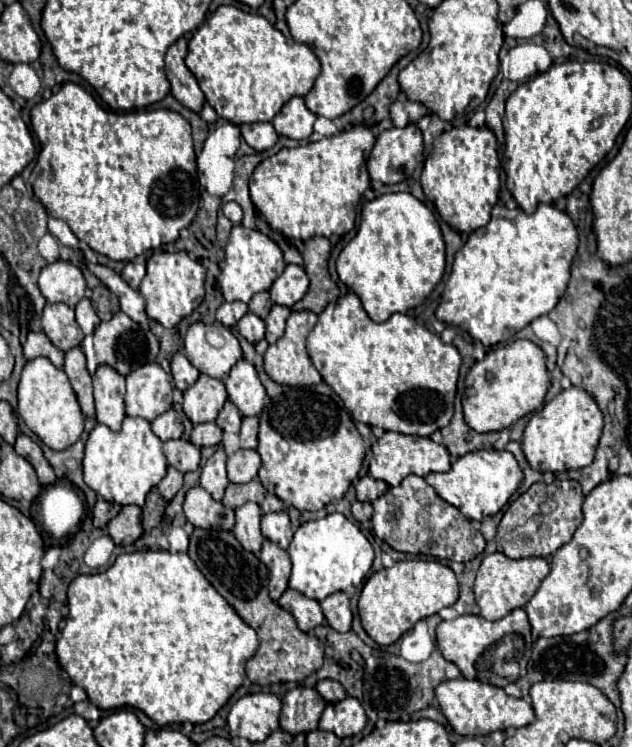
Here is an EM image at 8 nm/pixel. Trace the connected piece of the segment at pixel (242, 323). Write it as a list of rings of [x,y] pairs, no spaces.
[[[246,313],[246,315],[238,321],[236,329],[238,329],[238,333],[240,333],[246,341],[250,341],[252,345],[256,345],[260,339],[264,339],[264,321],[262,321],[260,317],[256,317],[254,313]]]

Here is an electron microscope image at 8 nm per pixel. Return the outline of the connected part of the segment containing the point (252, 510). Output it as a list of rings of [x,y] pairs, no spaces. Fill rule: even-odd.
[[[246,503],[236,509],[236,525],[232,529],[240,545],[254,555],[260,553],[260,547],[264,541],[260,533],[260,517],[262,517],[262,511],[258,509],[258,505]]]

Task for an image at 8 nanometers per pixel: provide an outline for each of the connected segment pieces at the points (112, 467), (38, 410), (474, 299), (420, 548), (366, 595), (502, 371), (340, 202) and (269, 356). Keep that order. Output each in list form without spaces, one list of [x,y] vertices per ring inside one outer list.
[[[126,417],[118,433],[98,423],[84,449],[84,481],[104,501],[118,505],[144,505],[148,491],[166,475],[166,457],[162,453],[162,441],[152,433],[150,423],[140,417]]]
[[[36,357],[24,367],[18,385],[18,413],[28,429],[34,431],[40,441],[54,451],[68,449],[80,439],[84,431],[84,417],[66,373],[56,369],[46,357]]]
[[[542,203],[532,215],[526,215],[518,207],[506,209],[502,205],[496,205],[492,209],[492,219],[488,225],[476,229],[468,237],[466,245],[456,253],[452,273],[446,281],[440,305],[436,309],[436,319],[466,331],[484,347],[512,339],[530,321],[548,315],[556,307],[560,295],[566,291],[570,279],[570,263],[576,255],[576,247],[578,233],[572,219],[564,211]]]
[[[408,475],[398,487],[390,487],[372,505],[374,535],[388,543],[394,551],[458,563],[468,563],[484,551],[484,539],[478,531],[474,533],[470,521],[456,507],[440,499],[436,491],[418,475]]]
[[[398,561],[390,569],[376,571],[360,593],[358,615],[364,631],[382,647],[398,641],[416,621],[436,615],[458,601],[458,581],[450,567],[438,561]]]
[[[524,339],[524,341],[514,341],[514,343],[506,345],[506,347],[492,349],[466,375],[466,381],[464,381],[466,389],[464,389],[464,395],[462,395],[464,421],[466,421],[466,425],[470,425],[478,433],[490,433],[490,431],[508,429],[510,425],[514,425],[524,415],[542,409],[544,397],[546,397],[546,391],[548,391],[548,383],[550,383],[550,377],[548,377],[548,371],[546,371],[544,351],[538,345],[534,345],[532,341]]]
[[[358,125],[310,145],[278,151],[264,159],[250,177],[250,199],[254,207],[266,217],[274,231],[280,231],[288,239],[308,241],[312,237],[348,233],[356,221],[354,207],[370,187],[366,157],[374,141],[372,131]]]
[[[296,311],[288,317],[286,333],[264,353],[264,371],[272,381],[280,385],[292,385],[292,387],[310,387],[322,381],[320,373],[314,369],[306,351],[306,337],[314,325],[316,325],[316,315],[312,311]]]

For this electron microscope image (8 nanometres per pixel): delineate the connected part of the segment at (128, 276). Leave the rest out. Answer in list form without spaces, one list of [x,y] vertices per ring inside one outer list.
[[[130,261],[130,263],[126,263],[126,267],[122,269],[122,277],[124,277],[124,281],[126,281],[132,289],[138,289],[138,287],[140,287],[140,281],[142,281],[144,275],[146,275],[146,265],[144,265],[144,263]]]

